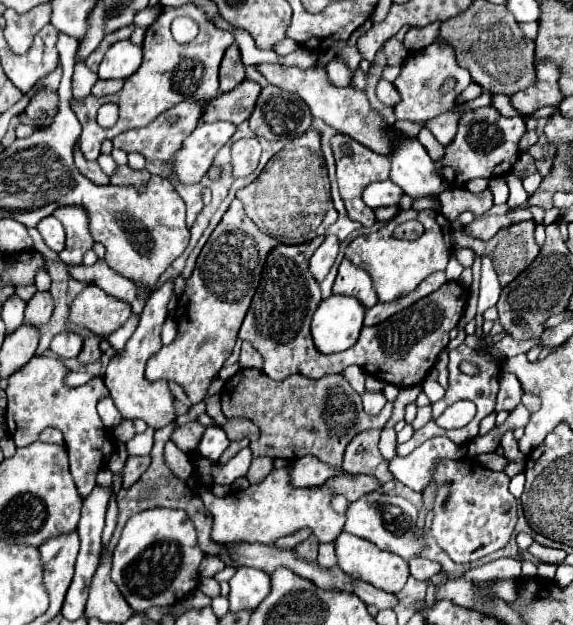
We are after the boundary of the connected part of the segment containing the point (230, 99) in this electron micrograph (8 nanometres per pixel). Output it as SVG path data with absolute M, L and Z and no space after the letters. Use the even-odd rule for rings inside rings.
M243 80L231 92L221 94L219 98L207 102L203 106L201 122L225 120L225 122L231 122L231 124L239 126L243 120L247 120L251 116L251 110L257 102L259 92L261 92L259 84L255 84L251 80Z

